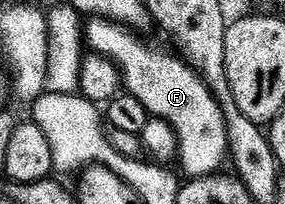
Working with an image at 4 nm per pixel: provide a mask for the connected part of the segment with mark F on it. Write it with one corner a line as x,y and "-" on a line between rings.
92,17
85,26
85,38
90,49
96,55
110,58
118,66
126,93
136,97
151,118
165,120
175,129
179,138
178,161
183,162
183,170
187,176
202,178
216,173
222,167
219,165
226,163
229,158
225,116
221,116
217,100
186,62
173,56
169,58
157,54
134,37
138,38
128,29
102,18

